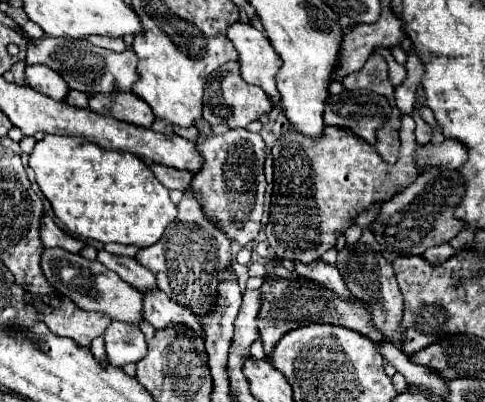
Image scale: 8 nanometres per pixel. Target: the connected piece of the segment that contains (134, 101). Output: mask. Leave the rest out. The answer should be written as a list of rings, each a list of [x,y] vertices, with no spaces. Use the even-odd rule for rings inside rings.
[[[115,91],[109,95],[91,95],[89,97],[89,109],[93,109],[95,113],[115,117],[119,121],[139,125],[139,127],[151,127],[155,121],[153,111],[135,93]]]

